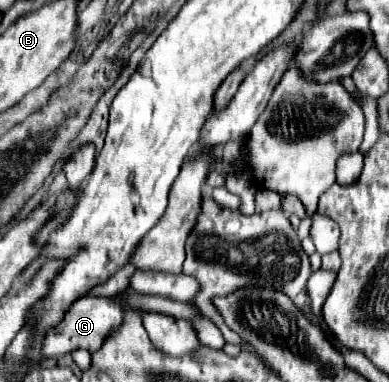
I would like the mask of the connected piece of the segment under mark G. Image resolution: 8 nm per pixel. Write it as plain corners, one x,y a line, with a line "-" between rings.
80,298
76,300
64,314
64,318
46,332
46,338
42,342
42,358
58,358
62,354
68,354
76,348
84,348
88,352
96,352
102,344
102,340
118,328
122,322
126,308
118,298

